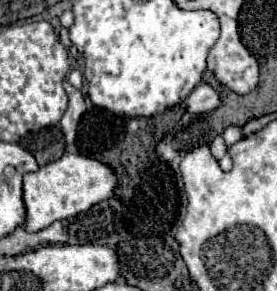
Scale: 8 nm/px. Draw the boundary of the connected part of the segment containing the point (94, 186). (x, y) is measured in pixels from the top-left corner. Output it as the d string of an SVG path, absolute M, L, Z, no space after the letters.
M68 150L62 158L42 166L38 172L24 176L22 200L26 206L26 220L22 228L26 232L38 232L48 228L56 220L64 220L80 212L86 212L94 204L110 198L114 188L116 188L116 176L108 166Z

